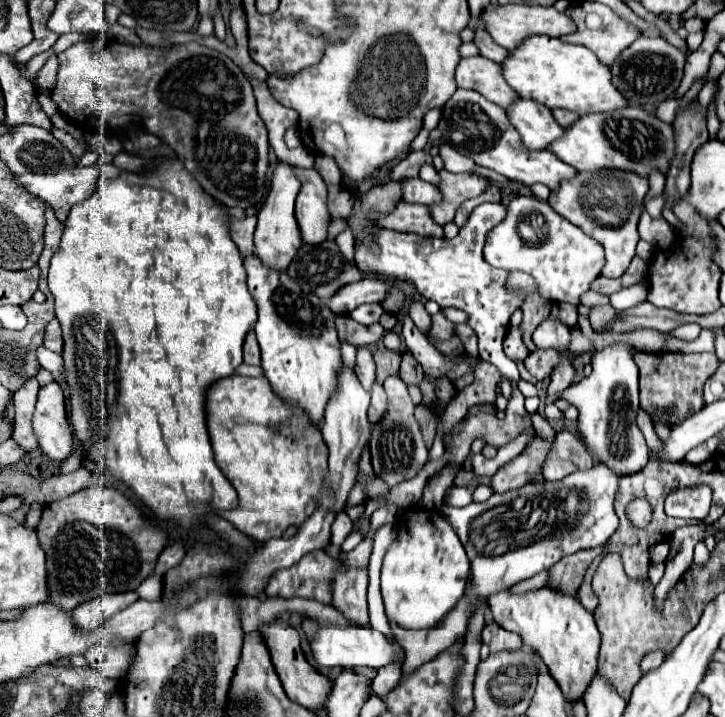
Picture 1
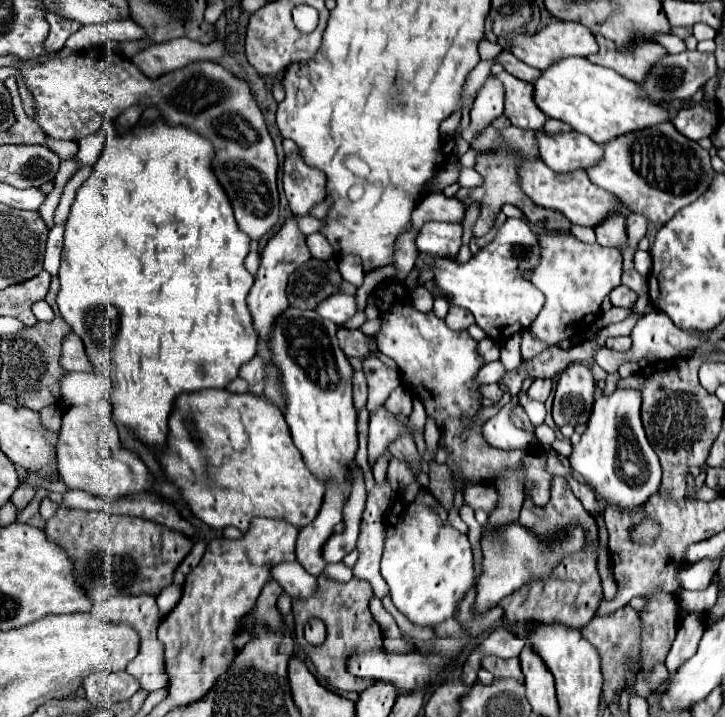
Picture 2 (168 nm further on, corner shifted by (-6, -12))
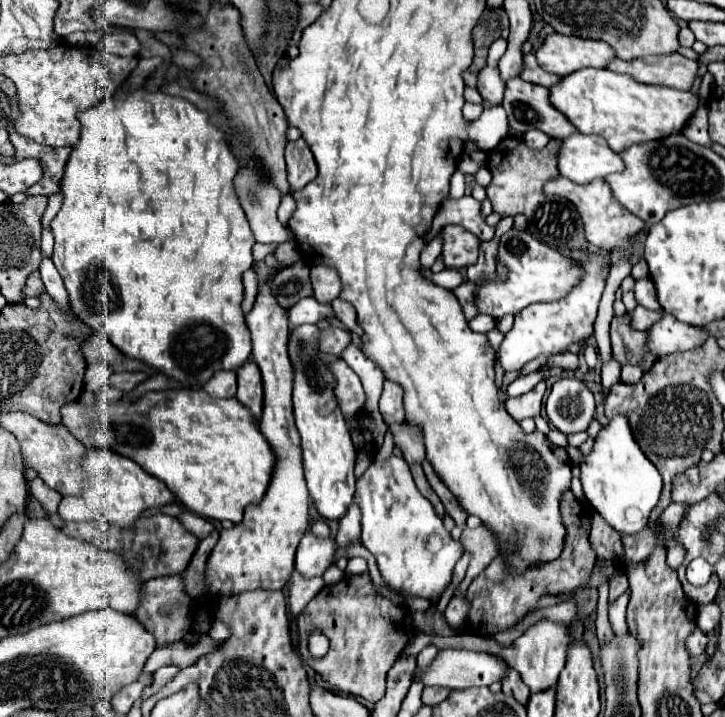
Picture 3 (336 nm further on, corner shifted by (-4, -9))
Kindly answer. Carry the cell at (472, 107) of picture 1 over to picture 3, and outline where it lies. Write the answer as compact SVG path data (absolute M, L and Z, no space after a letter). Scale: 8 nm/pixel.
M558 177L554 181L548 181L544 185L544 191L566 197L568 201L572 201L576 205L576 209L578 209L578 213L584 221L586 239L596 247L610 249L610 251L626 251L628 247L632 247L632 243L634 243L632 239L646 229L646 223L642 219L634 217L634 213L630 213L624 205L620 205L616 201L616 197L612 195L610 185L602 179L592 181L588 185L578 185L578 183L572 183L570 179L566 179L566 177Z

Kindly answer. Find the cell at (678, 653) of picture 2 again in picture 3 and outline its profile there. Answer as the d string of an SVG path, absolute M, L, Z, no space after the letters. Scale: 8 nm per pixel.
M696 629L696 631L688 637L686 645L688 645L688 651L690 651L690 655L692 655L692 657L702 655L702 653L706 651L706 647L708 647L708 637L706 637L700 629Z

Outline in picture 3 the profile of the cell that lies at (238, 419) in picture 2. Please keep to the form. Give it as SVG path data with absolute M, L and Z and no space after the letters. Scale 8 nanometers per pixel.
M204 389L148 391L136 401L120 397L118 401L96 401L96 405L66 403L62 407L62 425L66 425L84 447L110 449L132 459L146 473L164 481L190 511L208 519L240 523L244 507L262 501L274 469L274 453L250 409L238 399L212 399Z

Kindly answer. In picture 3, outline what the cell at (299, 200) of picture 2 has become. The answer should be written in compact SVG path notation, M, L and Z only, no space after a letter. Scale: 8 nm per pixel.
M304 139L288 141L286 165L288 165L288 181L292 191L302 189L306 183L310 183L316 177L316 161Z

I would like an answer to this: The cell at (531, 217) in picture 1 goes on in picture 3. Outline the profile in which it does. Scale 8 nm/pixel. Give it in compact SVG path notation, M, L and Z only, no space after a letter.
M590 255L588 263L582 263L584 267L584 277L580 285L576 285L568 297L556 303L540 303L540 305L530 305L522 309L514 317L512 329L504 335L504 341L500 345L500 363L504 371L520 371L526 363L540 355L554 355L560 351L566 351L568 345L586 341L592 331L594 331L594 321L596 321L596 311L598 303L606 285L608 277L608 267L606 259L602 255Z

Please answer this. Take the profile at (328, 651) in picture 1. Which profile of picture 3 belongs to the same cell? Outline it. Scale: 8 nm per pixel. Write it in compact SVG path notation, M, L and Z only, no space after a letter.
M444 649L438 651L434 663L424 671L424 685L440 685L448 689L488 687L500 683L506 675L508 665L502 657L474 651Z

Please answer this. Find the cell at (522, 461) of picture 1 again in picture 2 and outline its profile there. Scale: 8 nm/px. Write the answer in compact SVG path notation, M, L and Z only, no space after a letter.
M476 484L476 486L468 486L464 490L464 500L474 508L482 508L486 512L492 512L498 504L498 490L490 484Z

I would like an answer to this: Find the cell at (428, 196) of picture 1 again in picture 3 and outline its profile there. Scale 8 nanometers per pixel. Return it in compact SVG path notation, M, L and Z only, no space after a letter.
M464 195L462 199L444 199L436 217L432 231L426 235L430 241L444 225L462 225L470 233L478 235L482 241L494 239L494 227L486 225L482 217L482 203L476 201L472 195Z

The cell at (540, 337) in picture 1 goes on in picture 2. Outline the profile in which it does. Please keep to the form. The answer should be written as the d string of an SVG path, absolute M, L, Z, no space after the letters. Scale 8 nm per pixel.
M568 364L558 378L554 394L552 414L556 426L586 424L592 412L594 388L594 378L588 366Z

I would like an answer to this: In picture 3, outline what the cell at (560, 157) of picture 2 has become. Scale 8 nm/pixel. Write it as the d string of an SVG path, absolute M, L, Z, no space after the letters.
M576 133L562 141L558 153L558 169L566 179L586 185L594 179L606 179L610 173L620 173L624 161L598 135Z

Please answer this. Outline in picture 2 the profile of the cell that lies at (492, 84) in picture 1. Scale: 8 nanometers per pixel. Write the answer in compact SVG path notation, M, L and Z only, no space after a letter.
M500 72L496 74L496 78L504 86L504 98L506 98L504 116L518 128L540 130L546 122L546 116L538 110L538 106L532 100L532 84L516 80L508 72Z

